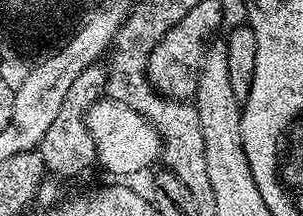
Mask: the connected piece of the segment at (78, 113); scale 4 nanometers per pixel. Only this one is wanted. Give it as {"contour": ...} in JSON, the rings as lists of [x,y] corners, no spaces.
{"contour":[[[95,65],[81,71],[76,81],[72,81],[68,93],[64,93],[64,105],[60,105],[52,126],[48,133],[44,133],[36,148],[51,176],[59,175],[62,179],[74,179],[77,175],[84,174],[90,166],[93,168],[97,164],[98,154],[92,141],[92,133],[86,124],[86,111],[97,99],[103,98],[105,90],[106,67]]]}

